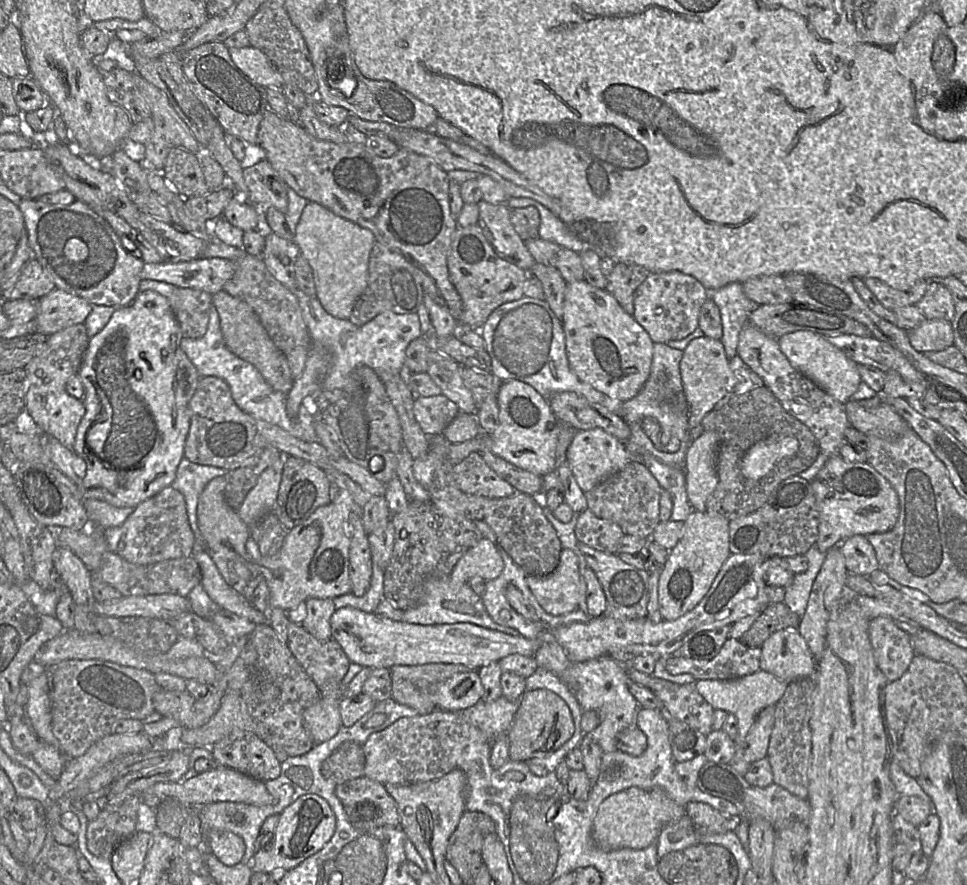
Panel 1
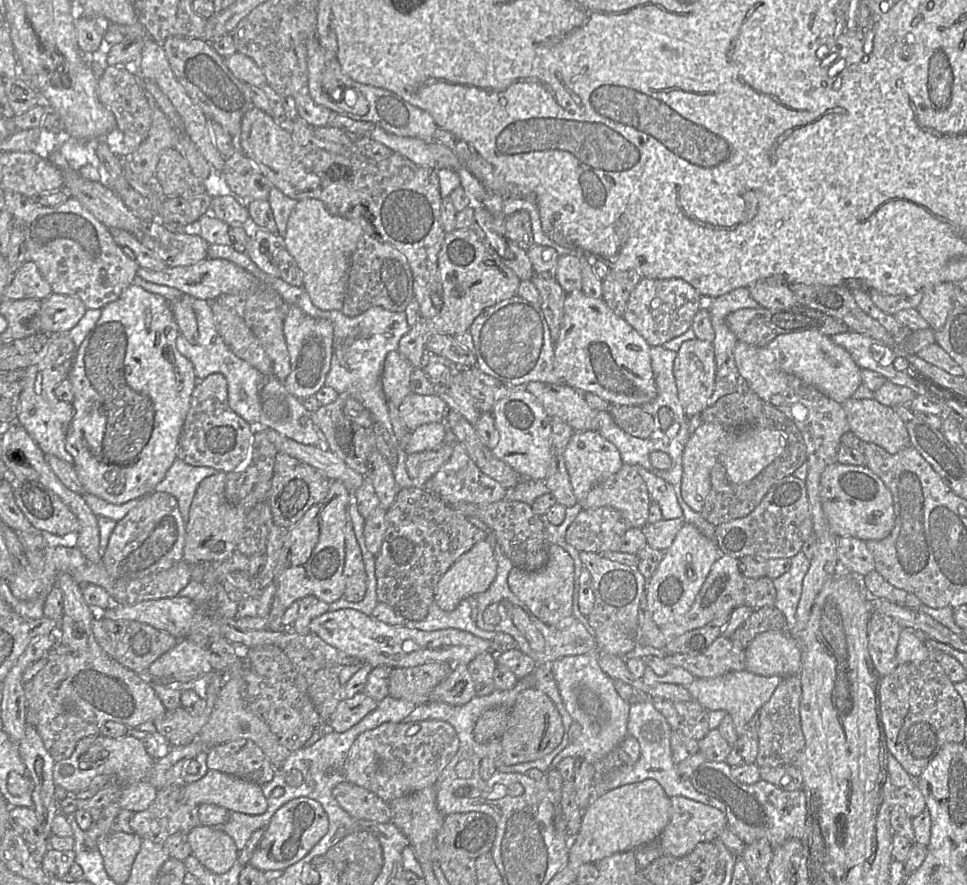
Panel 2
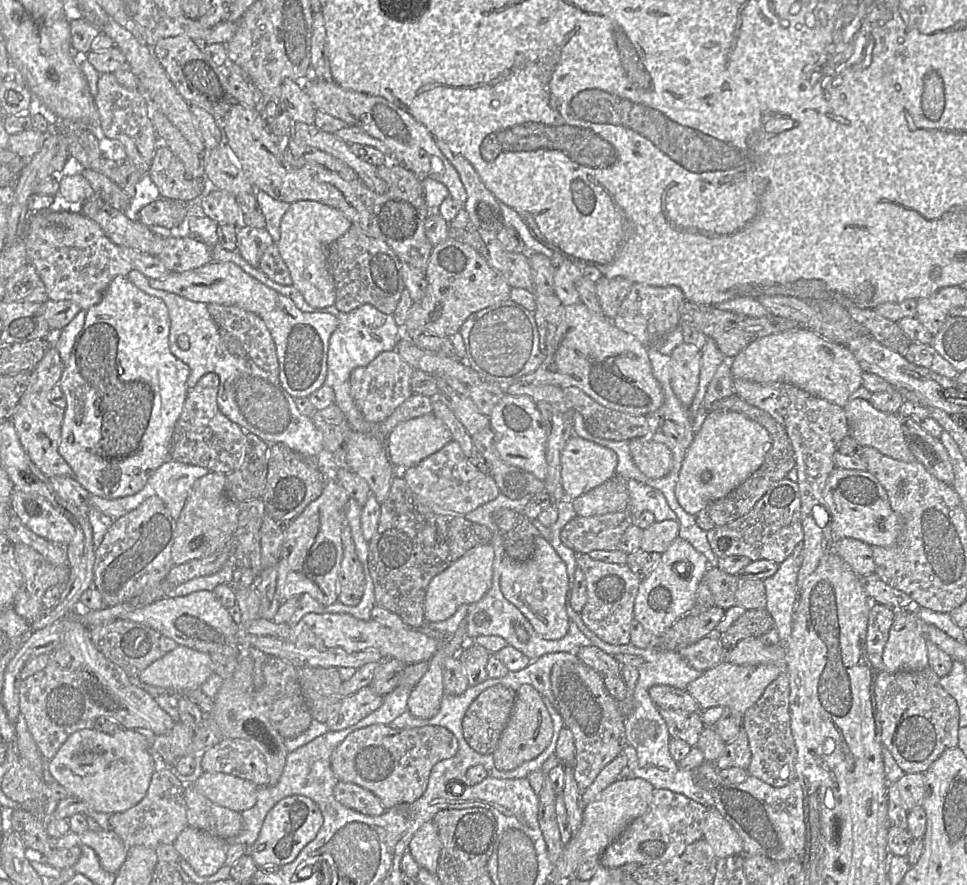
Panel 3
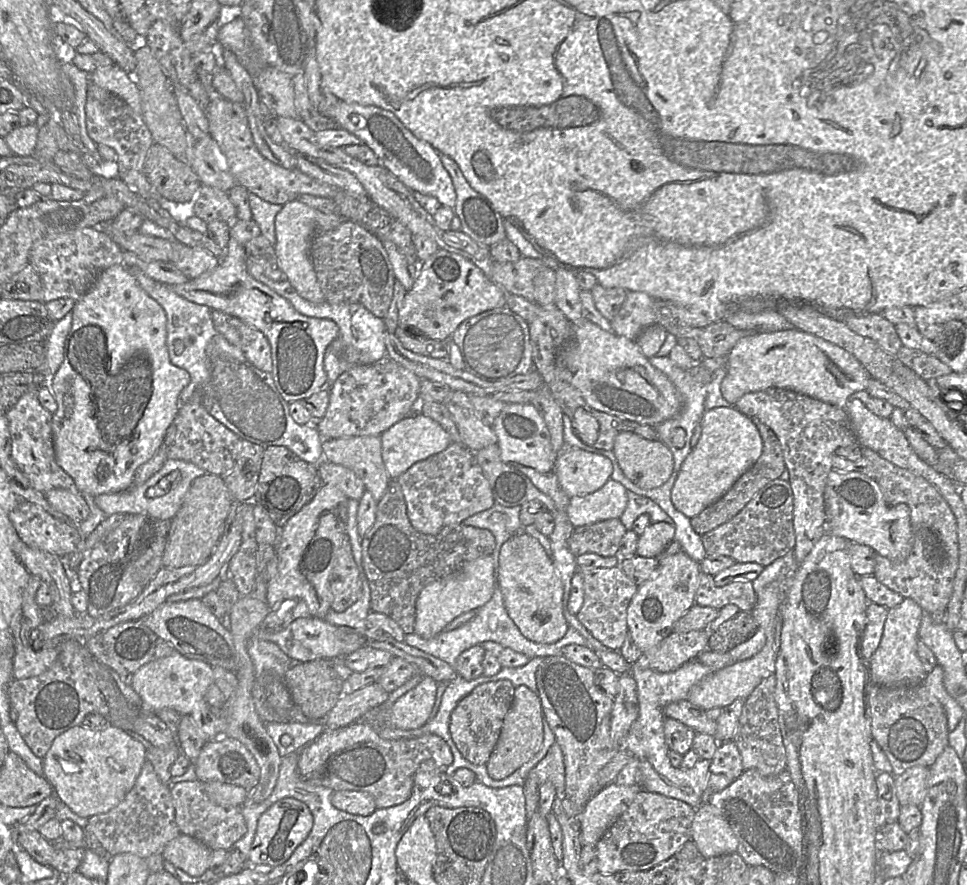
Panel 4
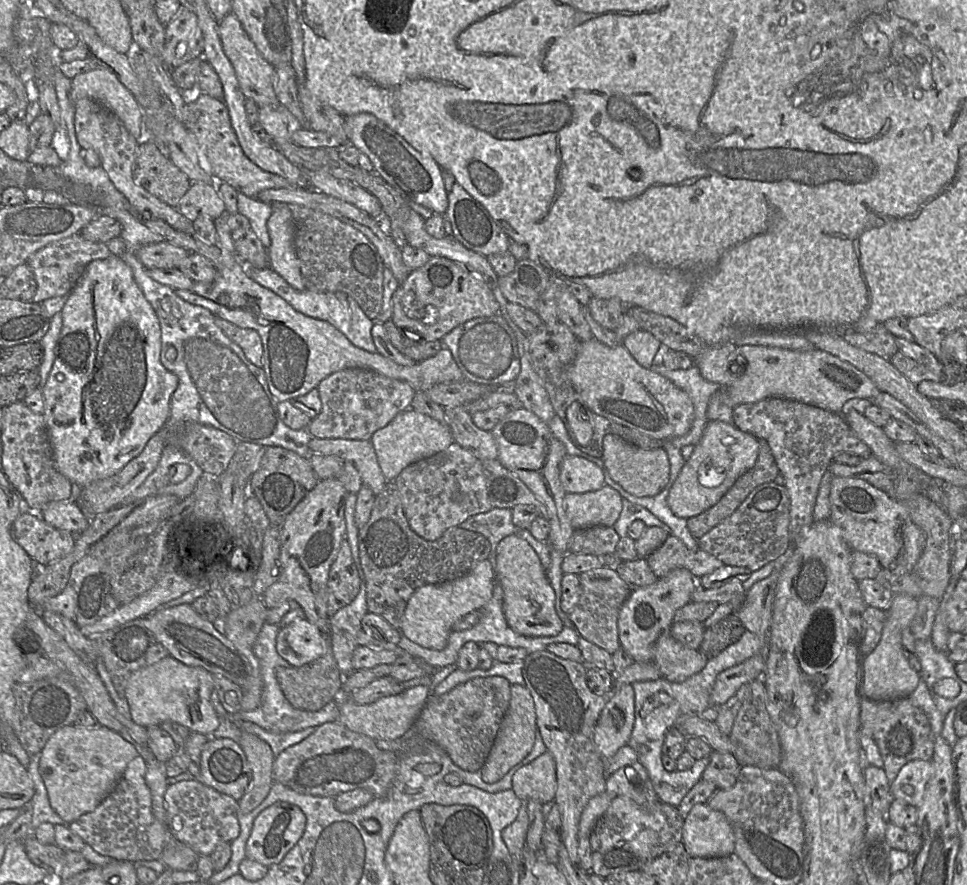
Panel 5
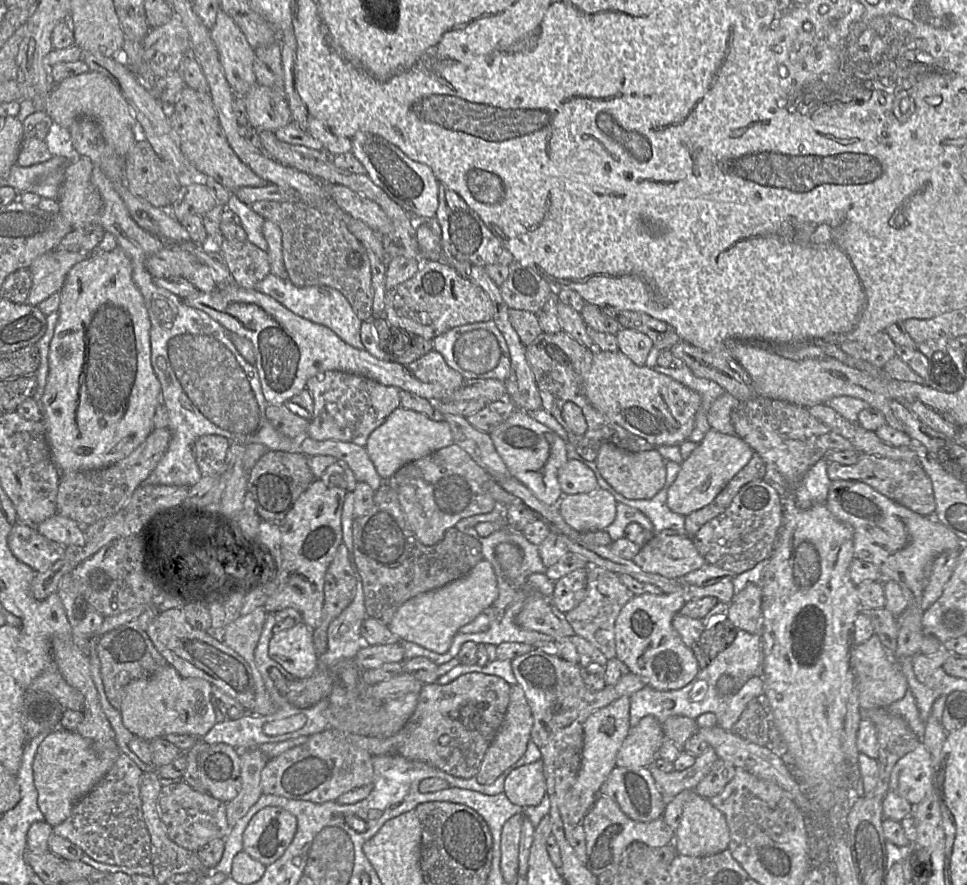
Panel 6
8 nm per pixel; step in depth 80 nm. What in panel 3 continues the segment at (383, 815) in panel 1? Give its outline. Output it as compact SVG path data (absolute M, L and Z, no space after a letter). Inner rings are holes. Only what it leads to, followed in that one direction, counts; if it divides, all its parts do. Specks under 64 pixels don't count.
M338 782L333 796L341 805L367 816L380 816L386 811L373 793L352 783Z

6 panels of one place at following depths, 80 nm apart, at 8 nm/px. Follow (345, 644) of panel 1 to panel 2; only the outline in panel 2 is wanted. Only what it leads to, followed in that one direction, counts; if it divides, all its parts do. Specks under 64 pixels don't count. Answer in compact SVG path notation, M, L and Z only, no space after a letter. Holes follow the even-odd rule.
M350 608L328 611L314 618L309 624L309 632L355 661L373 668L409 668L436 661L467 665L477 655L493 651L489 641L464 630L423 631L406 625L389 625Z

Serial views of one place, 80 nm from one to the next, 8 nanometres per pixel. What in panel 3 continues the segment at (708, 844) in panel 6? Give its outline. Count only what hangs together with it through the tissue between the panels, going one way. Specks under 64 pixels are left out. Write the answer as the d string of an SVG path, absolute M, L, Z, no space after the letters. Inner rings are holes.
M709 808L705 817L703 839L711 845L717 858L742 854L743 842L740 836L714 808Z

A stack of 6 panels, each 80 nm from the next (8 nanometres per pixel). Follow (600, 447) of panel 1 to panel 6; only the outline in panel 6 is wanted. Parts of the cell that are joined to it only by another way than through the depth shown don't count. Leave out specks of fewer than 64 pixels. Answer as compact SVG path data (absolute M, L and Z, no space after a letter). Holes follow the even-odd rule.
M568 459L559 470L558 482L563 495L590 493L599 488L593 470L576 459Z

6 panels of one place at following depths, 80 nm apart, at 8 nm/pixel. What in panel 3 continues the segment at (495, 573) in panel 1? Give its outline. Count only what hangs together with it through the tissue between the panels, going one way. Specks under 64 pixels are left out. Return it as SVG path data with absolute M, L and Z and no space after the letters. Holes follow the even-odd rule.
M492 544L478 545L466 552L429 583L423 602L425 622L438 622L451 617L463 604L478 602L491 588L494 563Z

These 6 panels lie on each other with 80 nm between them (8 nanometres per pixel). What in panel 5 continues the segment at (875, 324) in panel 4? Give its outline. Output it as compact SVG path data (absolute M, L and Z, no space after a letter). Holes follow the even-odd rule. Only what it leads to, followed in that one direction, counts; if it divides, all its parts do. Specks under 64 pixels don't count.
M882 323L869 332L850 331L846 332L843 337L850 345L876 354L887 361L898 352L895 337Z

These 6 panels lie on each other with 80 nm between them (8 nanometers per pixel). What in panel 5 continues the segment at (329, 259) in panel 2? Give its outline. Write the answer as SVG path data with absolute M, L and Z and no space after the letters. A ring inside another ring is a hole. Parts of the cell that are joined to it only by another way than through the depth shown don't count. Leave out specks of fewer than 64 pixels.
M269 203L278 205L270 216L267 227L271 239L268 249L270 267L284 278L294 289L307 290L300 269L300 263L296 254L294 236L296 225L292 212L286 203Z

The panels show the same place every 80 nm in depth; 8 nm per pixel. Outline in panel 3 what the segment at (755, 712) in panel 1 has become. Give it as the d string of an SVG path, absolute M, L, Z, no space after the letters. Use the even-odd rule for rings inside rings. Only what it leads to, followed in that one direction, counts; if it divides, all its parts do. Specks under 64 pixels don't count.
M723 662L704 672L697 680L691 682L686 690L703 710L719 706L732 709L743 717L763 695L766 687L782 672L782 668L772 664L736 665Z

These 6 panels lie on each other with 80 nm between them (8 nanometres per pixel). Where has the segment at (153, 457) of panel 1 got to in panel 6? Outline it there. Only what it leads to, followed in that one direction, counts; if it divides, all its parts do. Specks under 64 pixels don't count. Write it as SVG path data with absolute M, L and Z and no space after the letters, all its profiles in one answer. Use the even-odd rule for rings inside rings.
M121 247L109 252L95 249L85 260L72 267L59 292L59 317L49 346L48 378L40 400L40 411L51 458L60 472L89 471L111 466L129 456L154 430L153 418L157 406L162 404L162 389L151 365L151 322L148 310L133 281L132 272L131 260Z

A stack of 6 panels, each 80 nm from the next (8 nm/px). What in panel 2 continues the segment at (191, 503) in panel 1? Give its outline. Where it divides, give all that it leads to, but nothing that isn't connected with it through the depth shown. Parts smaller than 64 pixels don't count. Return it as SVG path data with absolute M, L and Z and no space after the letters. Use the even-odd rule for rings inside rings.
M176 459L165 477L155 486L153 492L166 492L174 496L184 523L188 521L189 509L199 483L216 474L210 467L192 466Z

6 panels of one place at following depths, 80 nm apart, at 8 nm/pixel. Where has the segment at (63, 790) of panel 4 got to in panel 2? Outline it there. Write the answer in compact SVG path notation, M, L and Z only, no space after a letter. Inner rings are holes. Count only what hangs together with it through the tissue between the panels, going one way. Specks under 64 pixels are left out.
M130 734L120 738L95 735L81 739L69 758L55 763L53 778L56 785L67 791L80 791L99 775L116 775L118 784L111 786L123 788L118 804L121 809L136 813L146 810L156 798L158 789L147 780L153 766L154 760L140 739Z

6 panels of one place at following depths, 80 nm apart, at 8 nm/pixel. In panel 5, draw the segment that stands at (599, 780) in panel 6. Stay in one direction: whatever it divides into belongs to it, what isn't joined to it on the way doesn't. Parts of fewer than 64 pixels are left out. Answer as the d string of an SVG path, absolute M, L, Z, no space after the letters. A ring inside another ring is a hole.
M625 684L617 688L614 696L602 710L594 730L594 742L605 763L607 775L608 762L620 748L628 744L635 722L635 693L633 684Z

